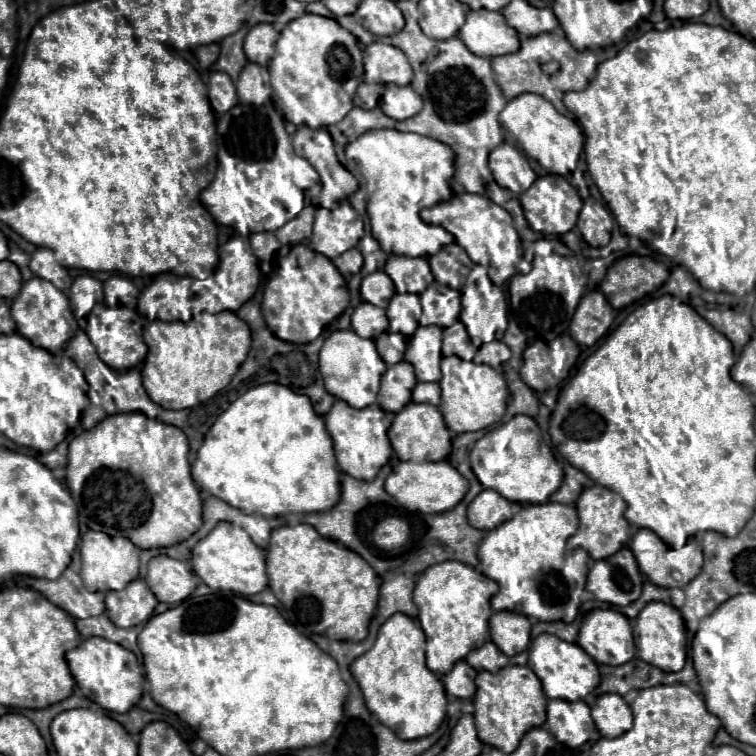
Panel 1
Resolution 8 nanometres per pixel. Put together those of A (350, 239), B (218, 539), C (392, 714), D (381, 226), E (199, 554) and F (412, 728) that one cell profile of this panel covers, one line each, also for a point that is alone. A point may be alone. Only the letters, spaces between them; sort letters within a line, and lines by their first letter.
A
B E
C F
D

